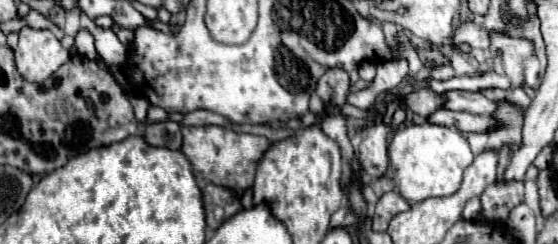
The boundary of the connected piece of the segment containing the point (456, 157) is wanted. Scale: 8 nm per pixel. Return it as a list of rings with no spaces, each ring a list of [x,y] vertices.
[[[419,123],[395,131],[389,145],[389,161],[401,197],[407,201],[423,201],[429,197],[449,197],[457,193],[463,181],[463,171],[473,163],[473,153],[459,129]]]

